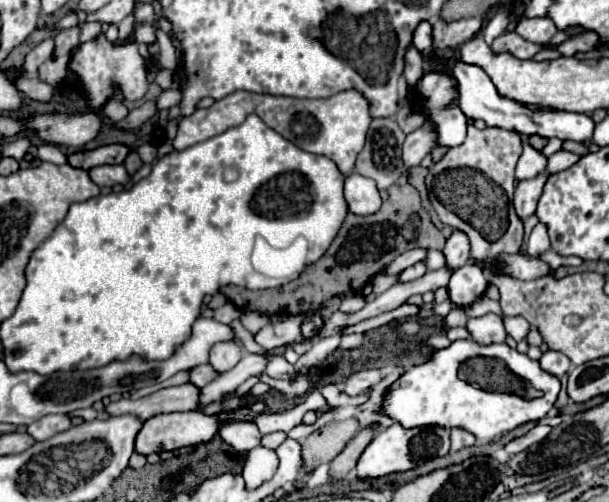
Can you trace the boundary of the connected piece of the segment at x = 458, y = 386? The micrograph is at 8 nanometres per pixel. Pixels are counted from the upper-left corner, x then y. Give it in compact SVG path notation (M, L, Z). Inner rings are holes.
M454 340L448 348L434 350L424 364L408 368L392 386L388 386L380 406L380 414L386 414L388 418L400 422L404 428L416 426L440 426L446 430L462 428L482 442L492 442L494 438L500 438L502 434L514 430L520 424L542 420L544 414L548 414L548 410L554 406L558 392L560 380L556 376L550 376L540 368L538 362L530 360L526 354L520 354L508 344L480 346L474 340ZM472 356L492 356L504 360L514 374L528 380L532 388L540 390L540 396L528 400L518 394L498 394L470 386L468 382L458 378L458 368L464 360Z

